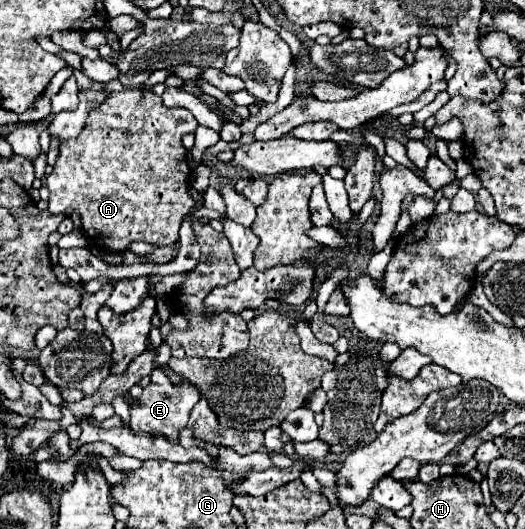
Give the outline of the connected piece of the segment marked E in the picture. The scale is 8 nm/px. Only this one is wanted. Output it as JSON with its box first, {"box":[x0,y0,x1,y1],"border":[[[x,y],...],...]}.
{"box":[131,368,199,442],"border":[[[155,368],[151,372],[151,384],[143,388],[143,394],[139,396],[139,404],[131,408],[131,428],[135,432],[163,434],[171,442],[177,442],[179,430],[183,430],[187,426],[189,412],[197,402],[199,402],[199,390],[195,390],[195,386],[183,384],[181,388],[177,388],[171,384],[171,380],[159,368]]]}

